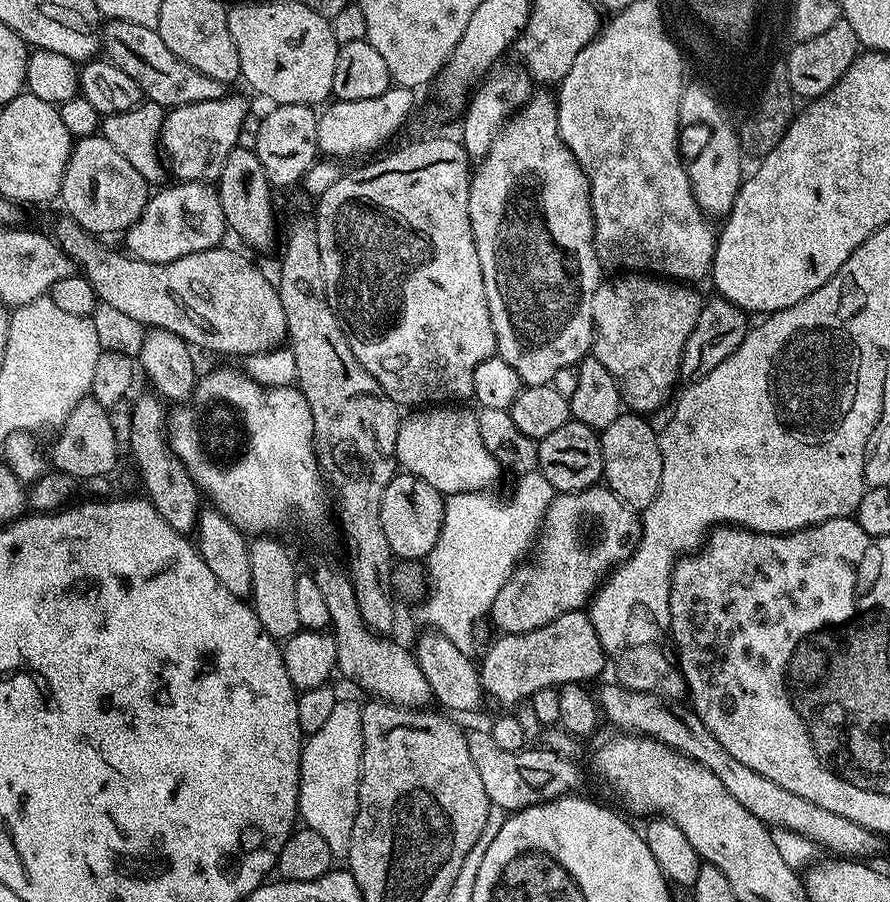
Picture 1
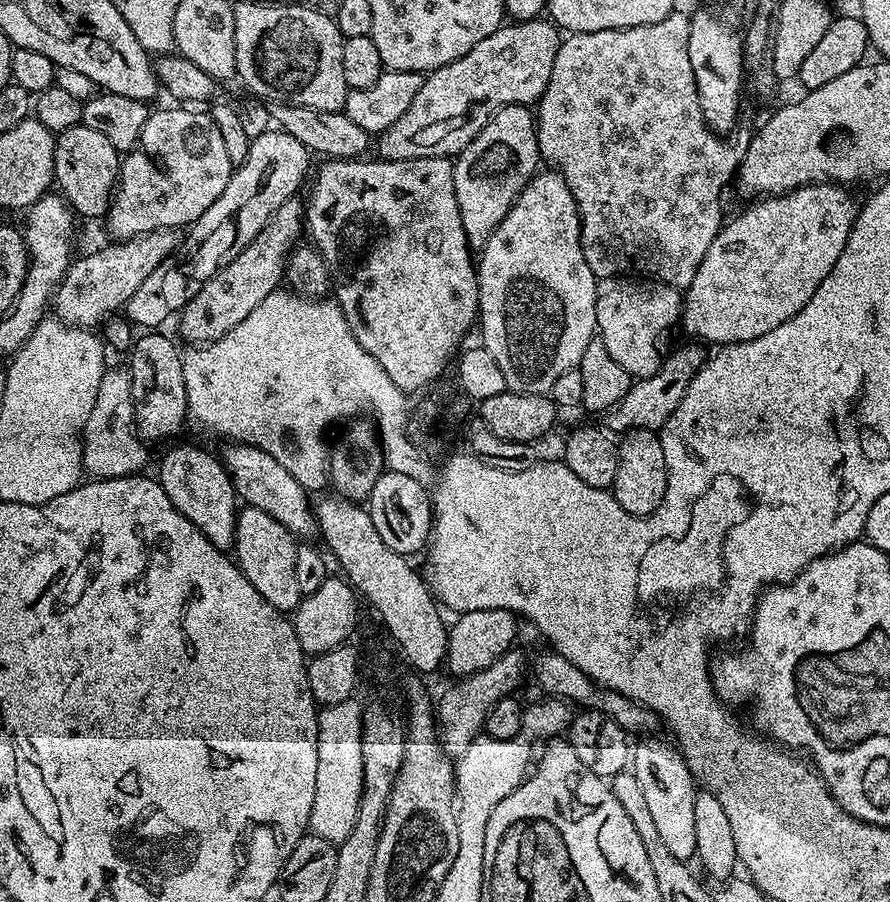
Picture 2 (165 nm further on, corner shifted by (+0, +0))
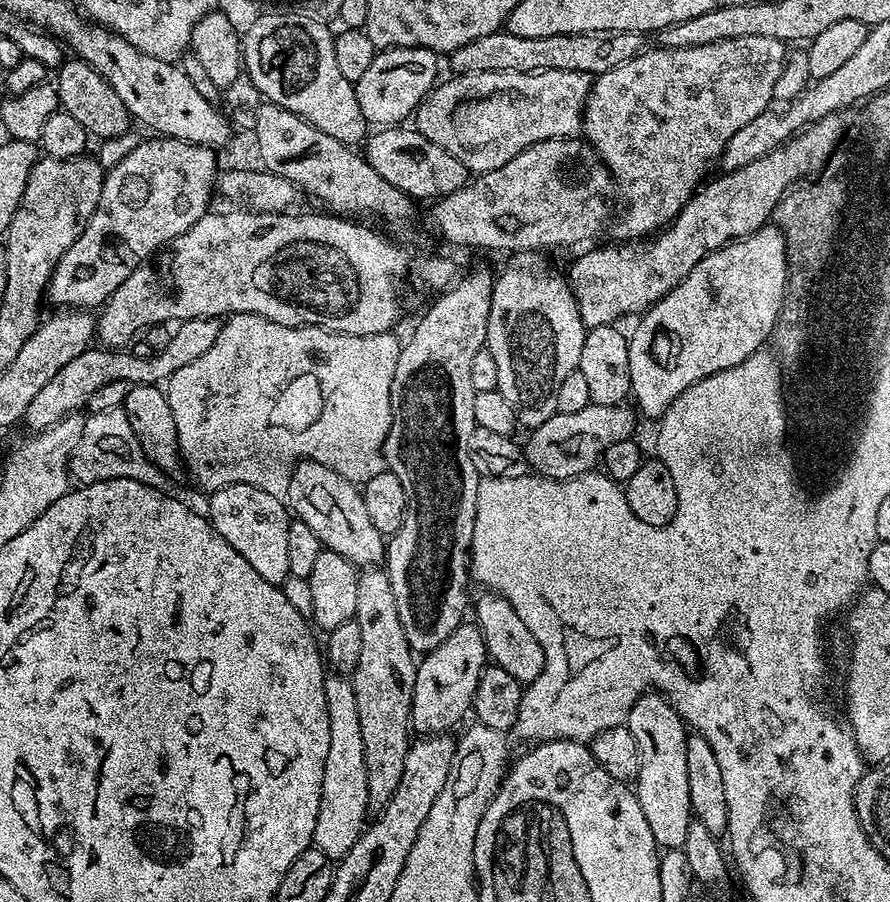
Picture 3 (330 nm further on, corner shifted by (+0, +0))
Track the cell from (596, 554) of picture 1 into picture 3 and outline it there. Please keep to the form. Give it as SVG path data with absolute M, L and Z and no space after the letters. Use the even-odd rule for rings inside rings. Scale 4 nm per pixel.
M472 622L458 625L442 646L427 653L416 665L411 731L416 734L451 733L451 728L472 712L478 678L488 663L488 650L480 629Z

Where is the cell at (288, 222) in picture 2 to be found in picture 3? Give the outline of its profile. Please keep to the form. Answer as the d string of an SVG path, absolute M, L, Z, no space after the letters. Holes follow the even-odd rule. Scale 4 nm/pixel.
M210 316L179 321L175 325L170 342L166 342L164 348L145 360L135 357L130 350L109 350L103 346L90 347L82 354L78 354L78 358L66 362L66 366L62 366L62 370L58 370L58 374L54 374L54 378L50 378L50 382L46 382L46 386L42 386L38 394L34 394L34 402L30 402L23 423L29 424L32 432L41 432L43 428L56 424L66 416L79 413L87 405L89 396L99 387L115 380L124 380L129 386L163 385L172 377L174 370L182 370L182 366L190 366L194 358L202 358L202 354L206 354L206 350L214 346L221 327L221 321Z

